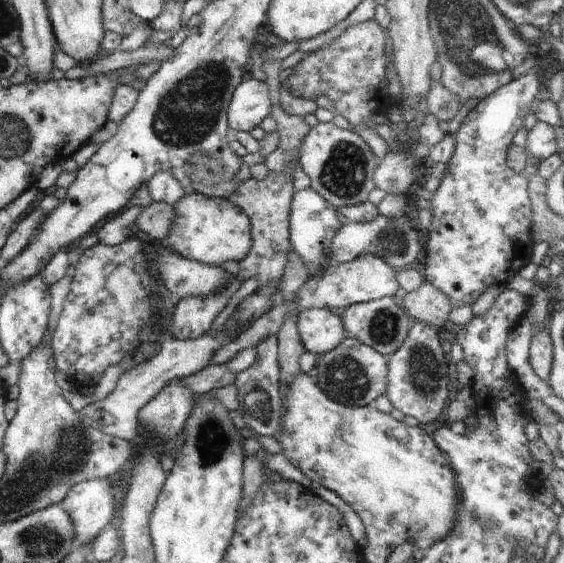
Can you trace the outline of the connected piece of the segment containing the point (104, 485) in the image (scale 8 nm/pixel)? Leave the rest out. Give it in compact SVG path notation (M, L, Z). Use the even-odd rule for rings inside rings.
M107 478L87 480L71 488L60 506L71 518L79 547L91 546L113 517L113 492Z

